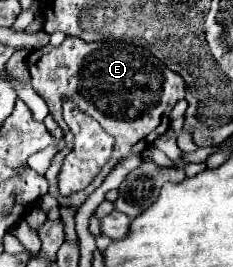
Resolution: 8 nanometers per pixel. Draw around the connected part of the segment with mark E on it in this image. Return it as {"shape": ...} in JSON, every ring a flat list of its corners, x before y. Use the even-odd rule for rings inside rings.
{"shape":[[65,37,61,45,45,45,37,51,31,51,27,55,27,65,31,73,31,85,33,89,45,99,49,113,53,115,55,123,65,133,65,149,61,149,45,173,45,179,49,181,49,193,59,201,59,205,81,205,87,195,91,195,107,177,107,173,129,153,133,153,133,147,139,141,155,141,159,135,163,135,169,129,169,113,175,107,179,99,185,97,185,83,181,75,167,69,157,57,153,57,149,51,119,43,119,41,103,41,103,43,85,43,77,37],[61,99,71,99,77,103,77,107,83,113,89,113,93,119,101,123,101,127,115,137,113,155,107,161,107,165,101,169,101,173,93,179,93,183,69,197,59,195,57,191,57,173,61,169,63,157,69,151,69,129,61,117]]}

